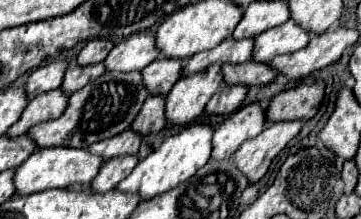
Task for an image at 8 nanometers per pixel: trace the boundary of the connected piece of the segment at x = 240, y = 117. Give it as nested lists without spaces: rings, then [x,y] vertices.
[[[261,103],[243,105],[231,117],[227,117],[213,135],[211,159],[231,157],[243,141],[257,137],[265,127],[265,107]]]

